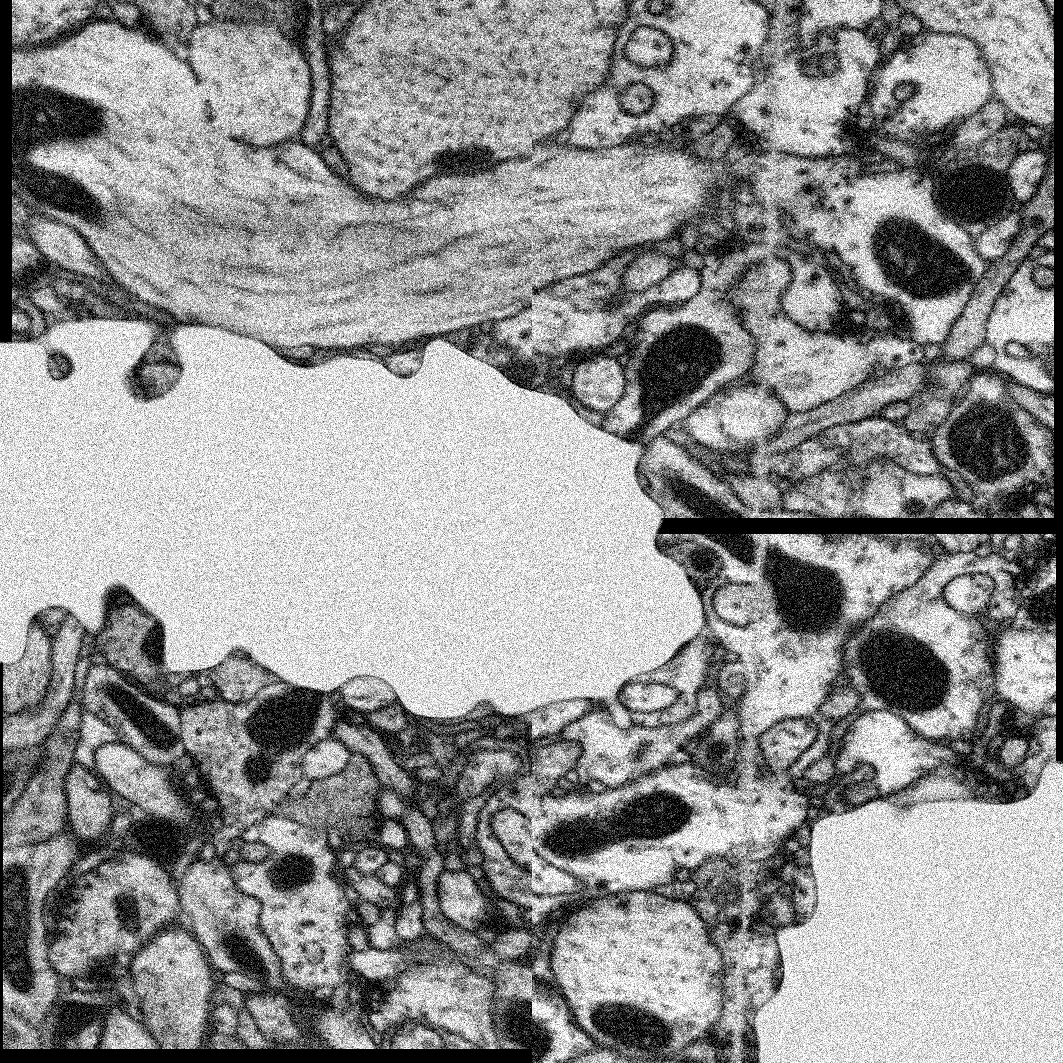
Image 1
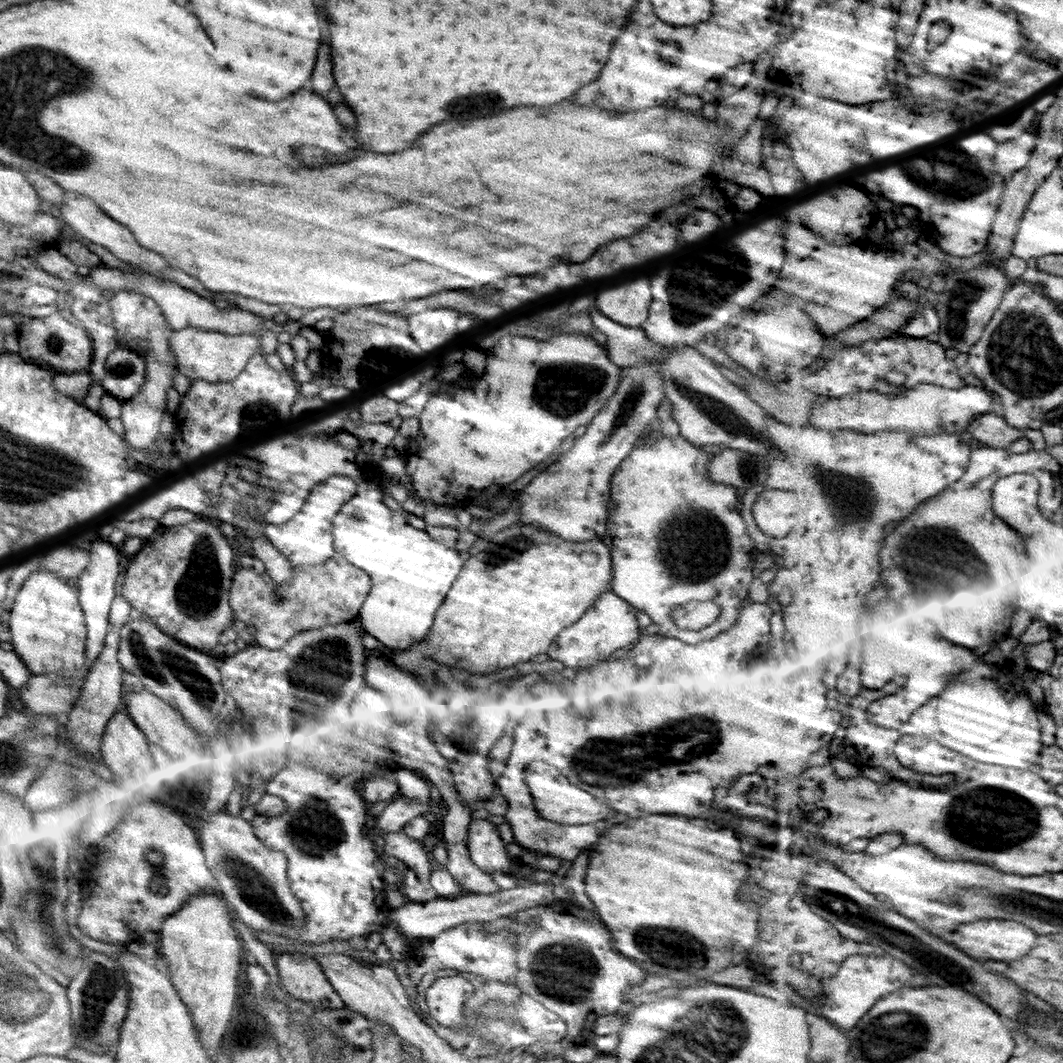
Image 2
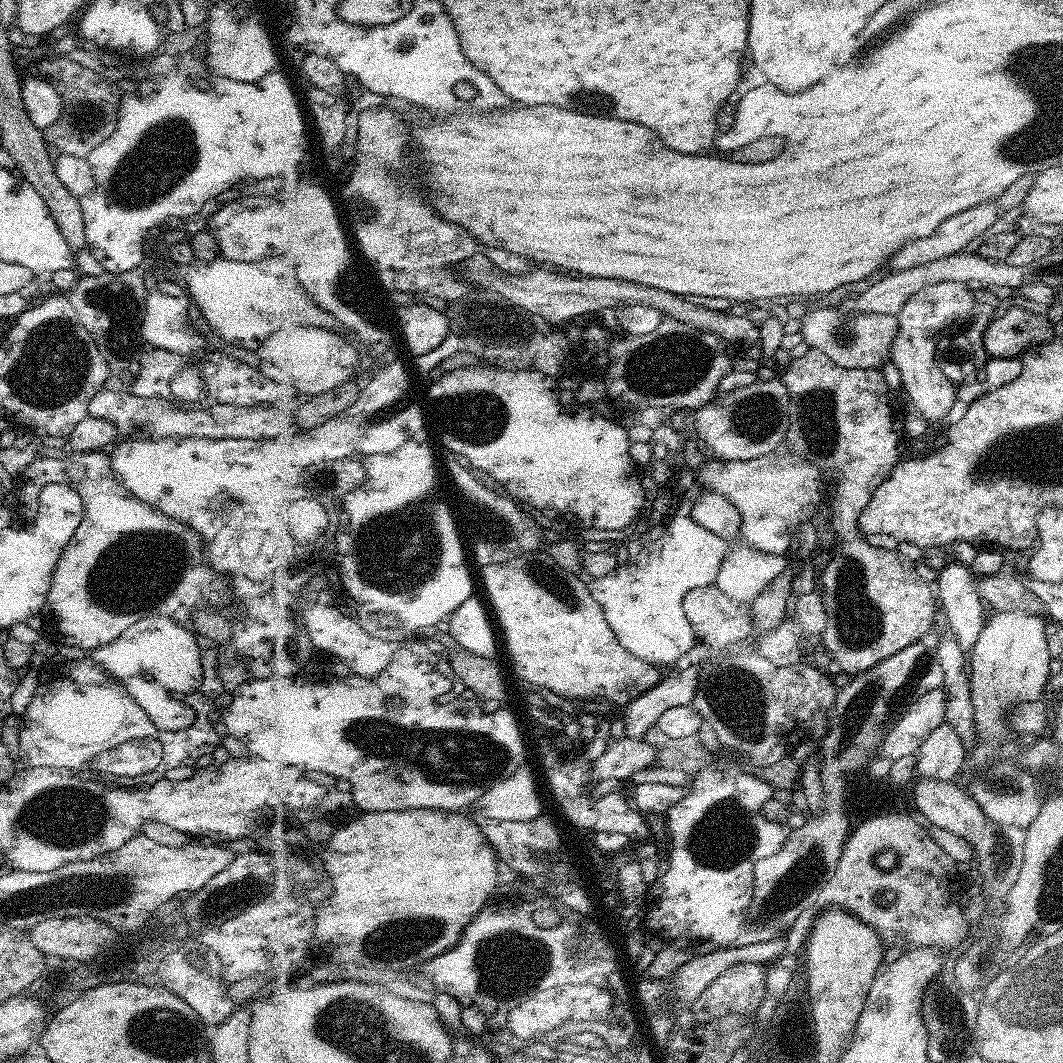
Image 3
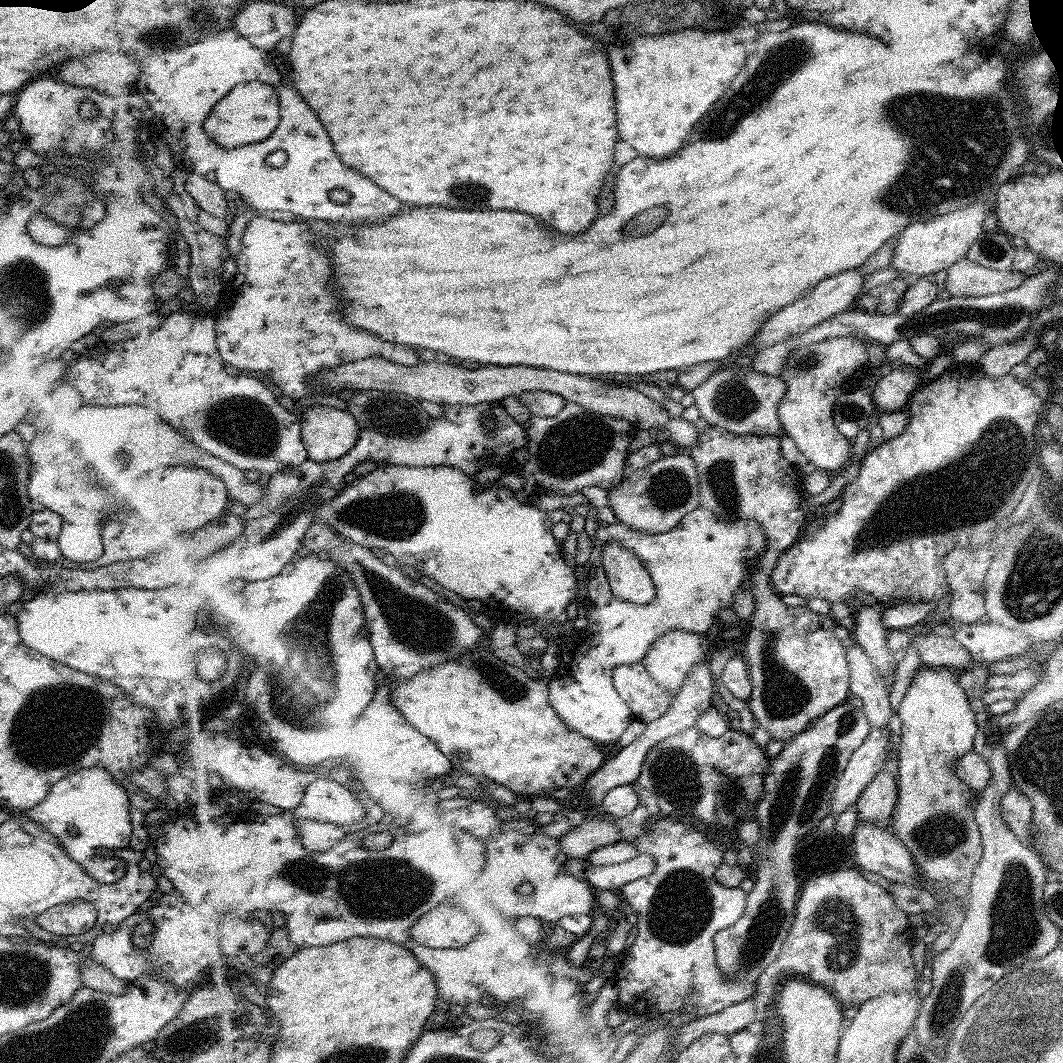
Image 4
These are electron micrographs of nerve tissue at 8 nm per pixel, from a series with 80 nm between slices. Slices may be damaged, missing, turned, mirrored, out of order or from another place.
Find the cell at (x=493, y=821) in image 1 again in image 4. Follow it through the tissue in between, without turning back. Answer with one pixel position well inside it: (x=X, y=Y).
(x=444, y=928)

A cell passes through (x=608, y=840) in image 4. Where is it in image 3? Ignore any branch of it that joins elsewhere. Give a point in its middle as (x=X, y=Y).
(x=625, y=756)

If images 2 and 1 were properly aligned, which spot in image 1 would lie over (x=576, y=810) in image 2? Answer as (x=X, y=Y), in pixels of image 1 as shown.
(x=539, y=882)

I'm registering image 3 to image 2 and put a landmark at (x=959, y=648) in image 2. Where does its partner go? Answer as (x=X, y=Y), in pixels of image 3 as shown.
(x=97, y=651)

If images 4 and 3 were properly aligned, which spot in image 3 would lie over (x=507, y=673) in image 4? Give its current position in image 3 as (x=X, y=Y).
(x=573, y=585)

